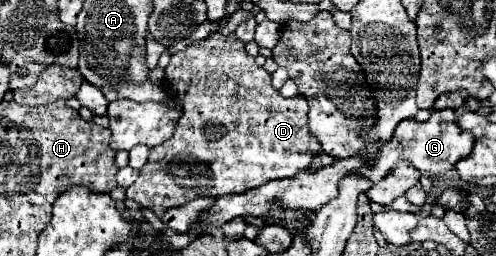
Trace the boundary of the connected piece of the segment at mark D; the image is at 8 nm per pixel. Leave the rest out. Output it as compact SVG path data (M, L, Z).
M212 33L208 39L172 53L170 65L166 67L166 83L172 87L172 95L182 101L184 113L178 121L178 129L168 141L150 149L148 163L140 169L140 177L126 189L128 199L138 201L160 219L168 209L180 207L196 197L246 193L272 179L294 177L298 171L308 169L314 153L320 151L316 137L308 133L306 99L300 95L292 99L280 97L280 93L270 87L270 75L254 63L254 57L246 53L244 43L238 41L236 35L224 37Z

